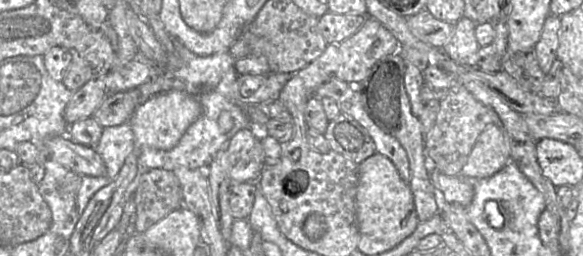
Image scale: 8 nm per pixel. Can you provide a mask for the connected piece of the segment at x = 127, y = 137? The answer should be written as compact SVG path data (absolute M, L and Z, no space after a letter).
M129 122L103 129L98 144L94 147L102 157L109 179L121 171L126 158L134 150L135 138Z

